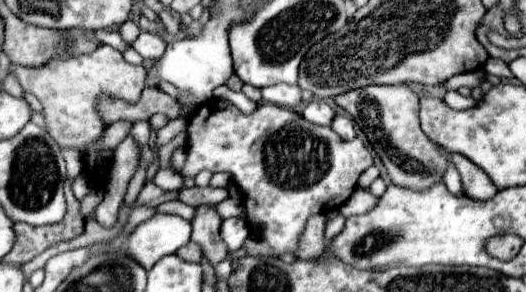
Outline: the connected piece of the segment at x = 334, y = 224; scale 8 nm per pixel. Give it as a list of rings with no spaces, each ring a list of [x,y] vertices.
[[[338,212],[334,218],[330,218],[330,220],[326,222],[326,232],[324,232],[324,236],[326,236],[326,240],[328,240],[328,242],[330,242],[330,240],[340,232],[340,230],[342,230],[344,220],[346,220],[346,218]]]

